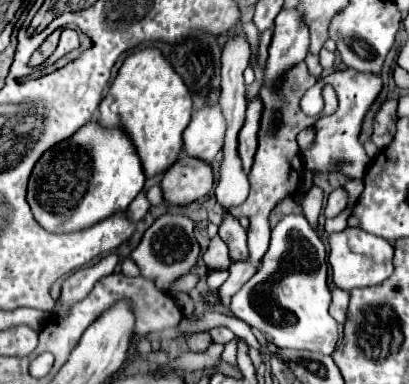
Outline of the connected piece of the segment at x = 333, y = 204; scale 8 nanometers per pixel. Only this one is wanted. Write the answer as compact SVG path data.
M337 188L329 194L323 214L325 214L325 218L335 218L345 210L345 206L347 206L347 192L343 188Z

